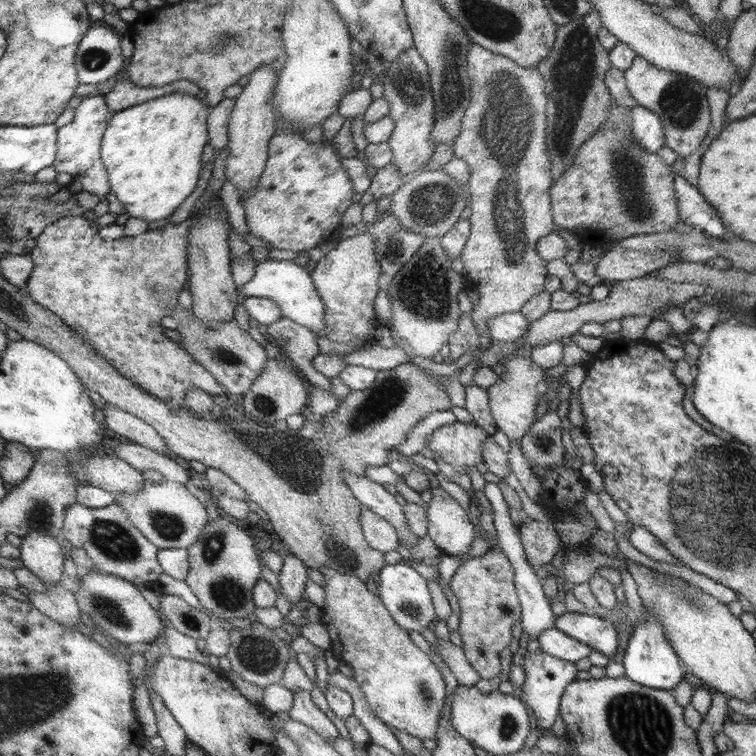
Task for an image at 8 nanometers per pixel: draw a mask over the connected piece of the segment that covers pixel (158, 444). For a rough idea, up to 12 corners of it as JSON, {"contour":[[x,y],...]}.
{"contour":[[109,403],[102,410],[114,439],[132,440],[172,456],[164,439],[140,417]]}

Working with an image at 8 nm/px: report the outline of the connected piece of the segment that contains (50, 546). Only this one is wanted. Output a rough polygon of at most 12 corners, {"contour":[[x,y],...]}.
{"contour":[[32,532],[19,549],[44,585],[58,584],[67,555],[60,539]]}

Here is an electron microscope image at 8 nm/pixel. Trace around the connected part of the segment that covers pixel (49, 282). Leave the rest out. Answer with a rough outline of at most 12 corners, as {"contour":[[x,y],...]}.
{"contour":[[82,215],[26,292],[139,388],[224,397],[162,334],[195,217],[106,242]]}

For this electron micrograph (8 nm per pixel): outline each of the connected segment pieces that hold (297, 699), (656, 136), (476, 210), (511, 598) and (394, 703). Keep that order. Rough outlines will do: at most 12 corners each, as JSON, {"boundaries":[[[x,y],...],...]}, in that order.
{"boundaries":[[[292,690],[289,716],[332,745],[334,723],[316,707],[308,690]],[[643,106],[630,109],[632,138],[646,152],[666,146],[657,113]],[[473,43],[454,154],[487,321],[544,292],[546,81]],[[490,548],[461,563],[465,656],[484,680],[520,622],[514,567]],[[320,567],[329,656],[374,714],[438,736],[440,670],[360,577]]]}

